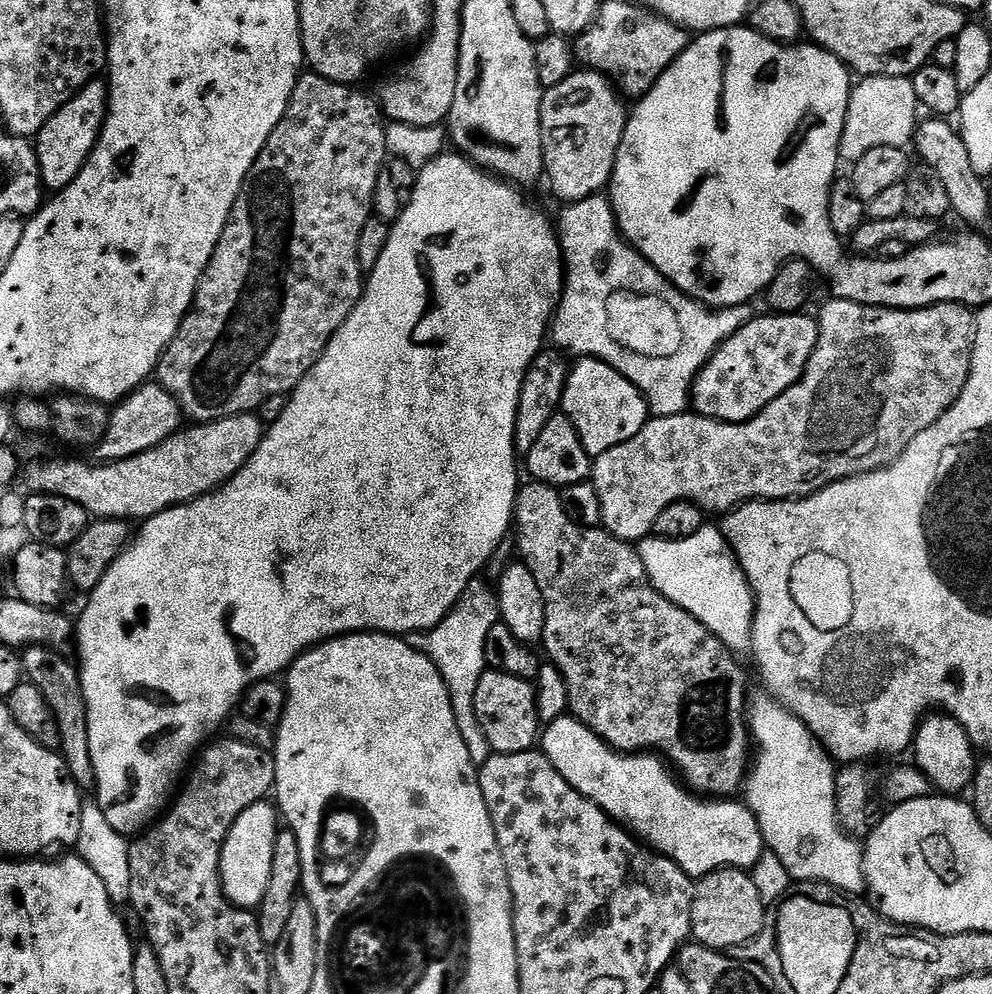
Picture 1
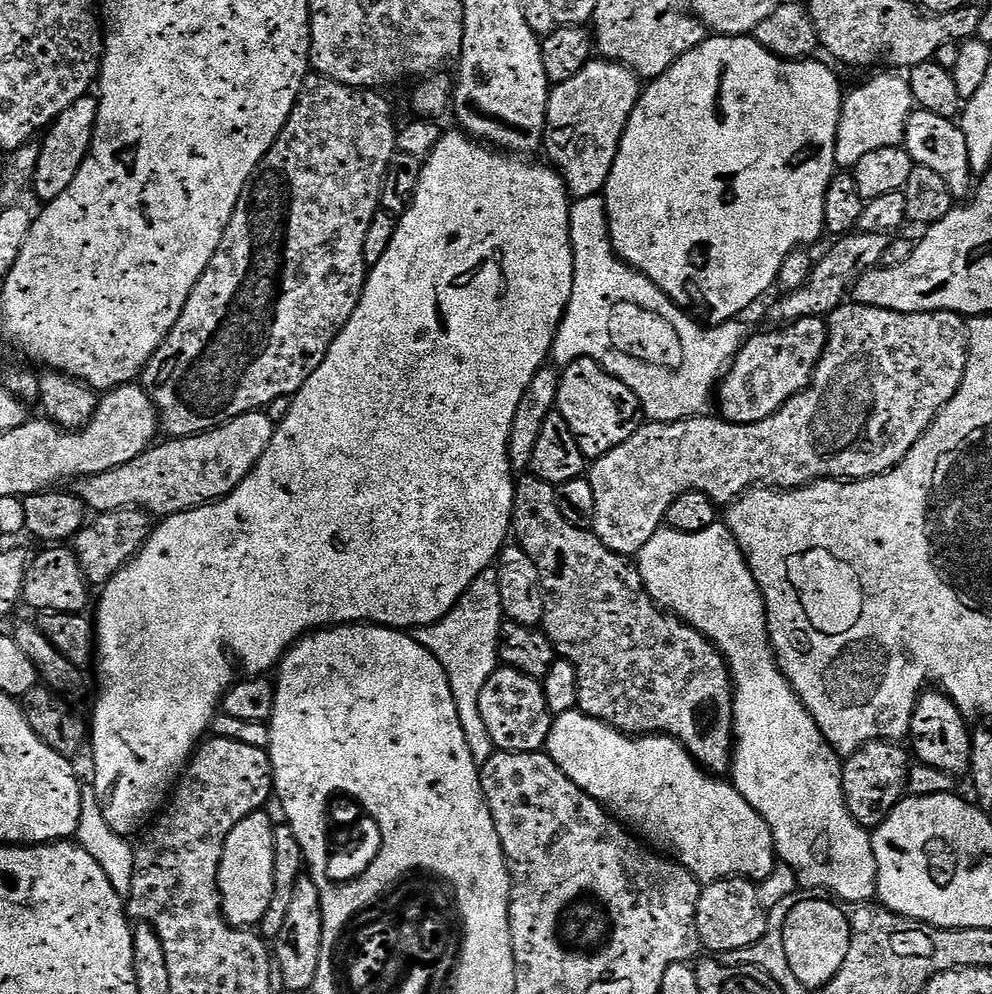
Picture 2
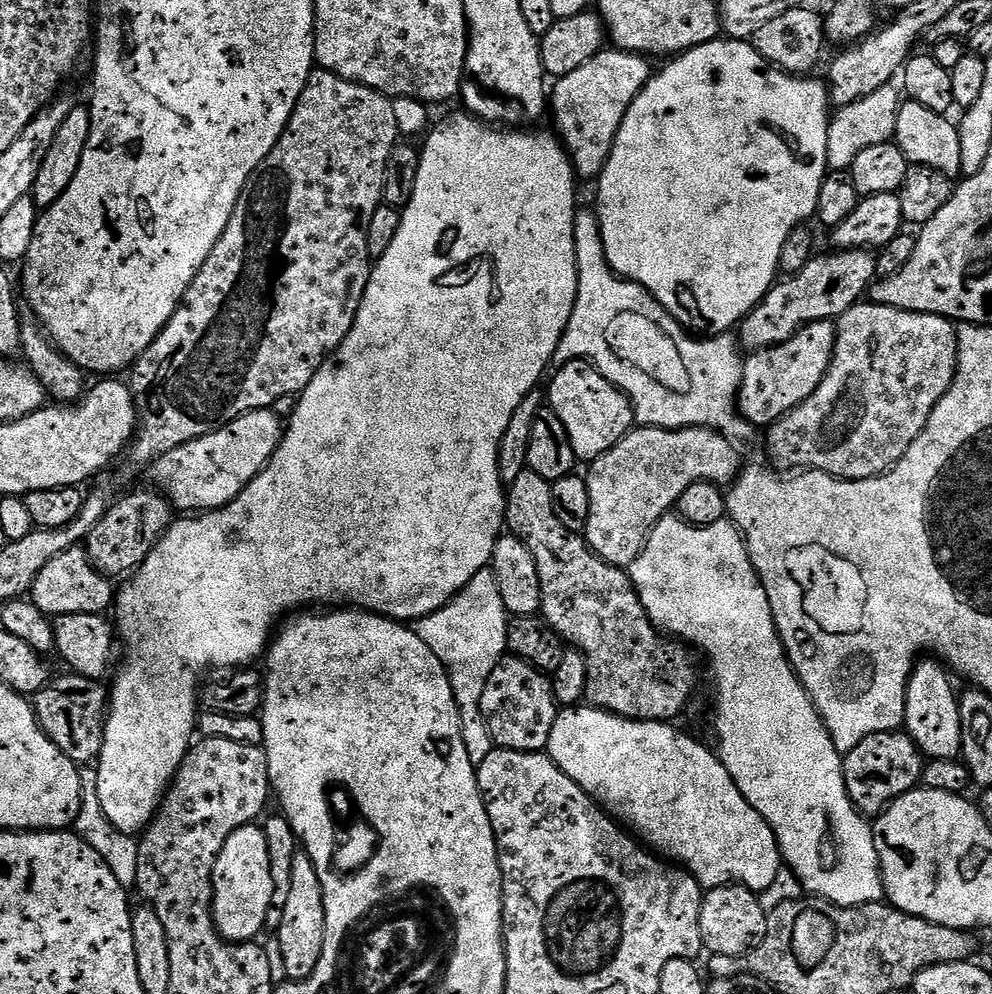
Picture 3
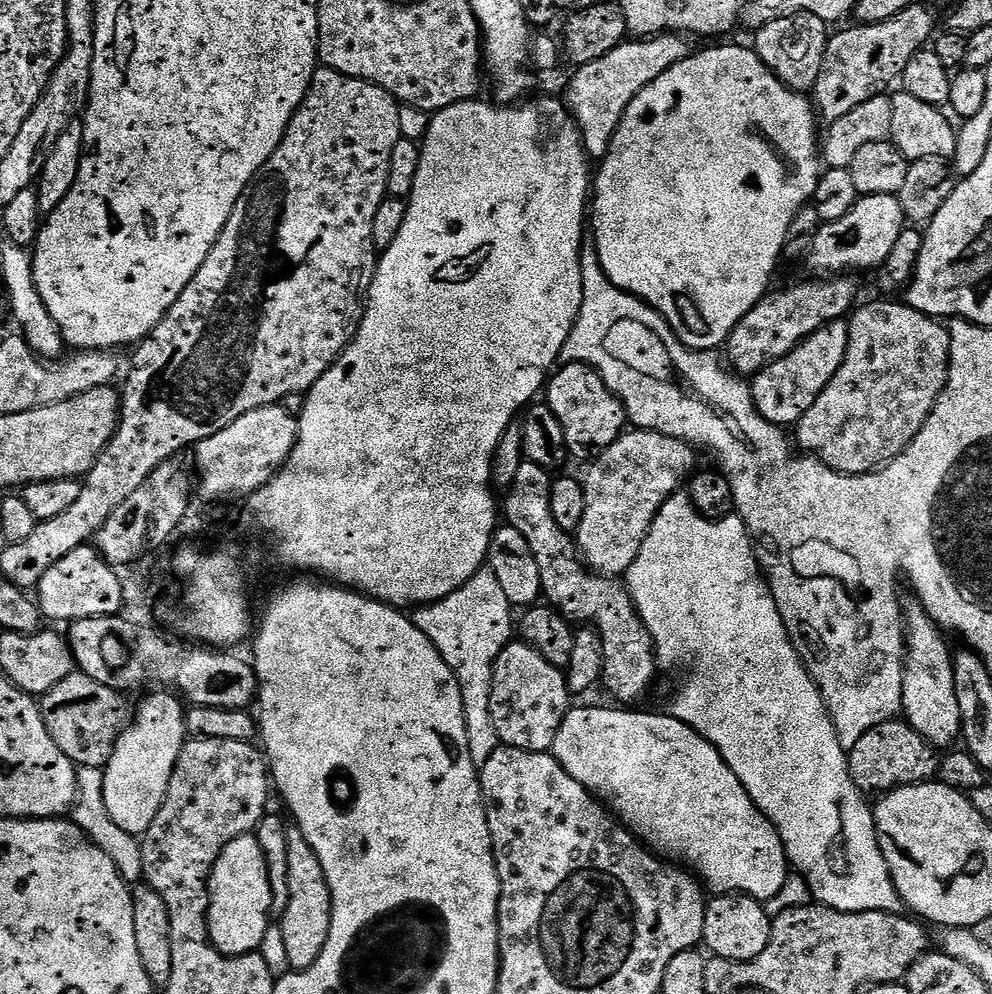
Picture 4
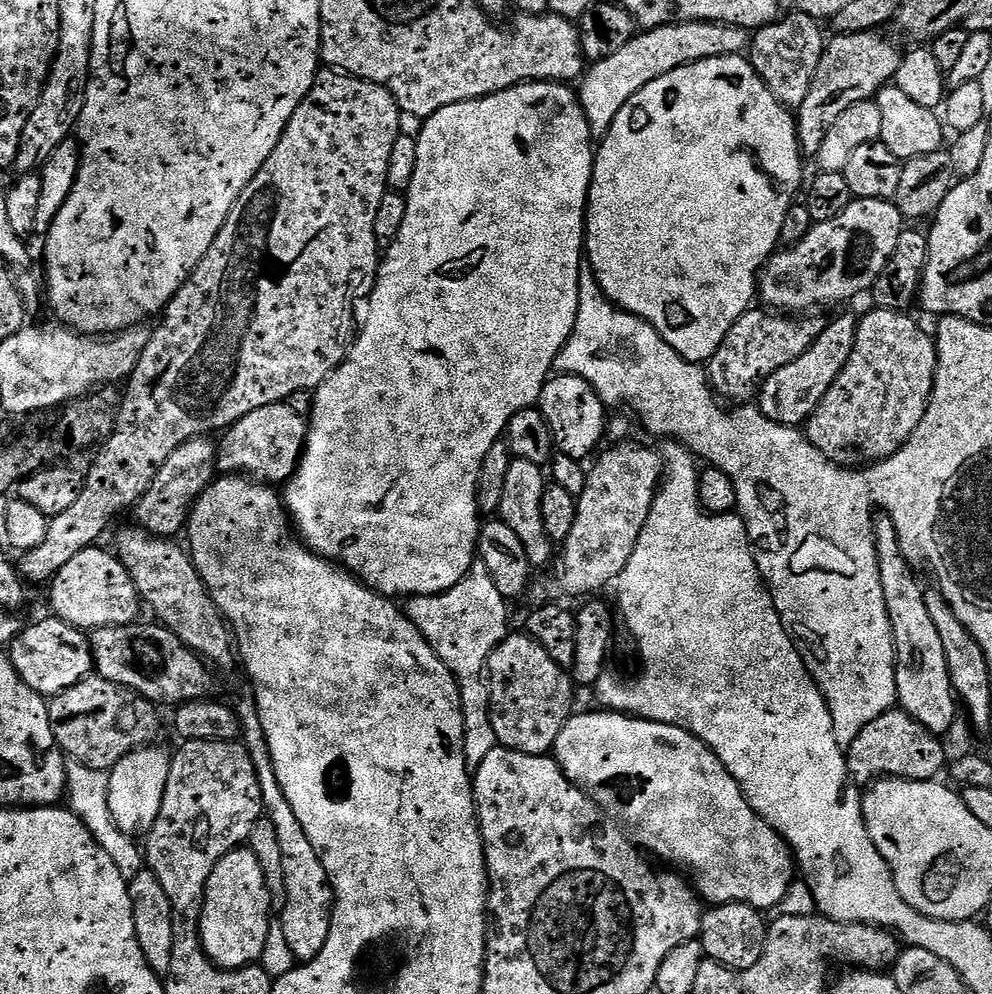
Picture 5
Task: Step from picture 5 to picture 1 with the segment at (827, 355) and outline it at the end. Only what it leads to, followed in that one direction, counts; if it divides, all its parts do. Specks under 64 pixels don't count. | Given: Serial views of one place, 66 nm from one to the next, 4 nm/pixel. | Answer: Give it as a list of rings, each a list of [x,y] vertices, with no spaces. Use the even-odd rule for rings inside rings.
[[[805,314],[767,315],[748,320],[704,363],[692,383],[690,404],[695,415],[740,424],[757,416],[778,394],[786,394],[800,381],[814,346],[818,346],[819,323]]]

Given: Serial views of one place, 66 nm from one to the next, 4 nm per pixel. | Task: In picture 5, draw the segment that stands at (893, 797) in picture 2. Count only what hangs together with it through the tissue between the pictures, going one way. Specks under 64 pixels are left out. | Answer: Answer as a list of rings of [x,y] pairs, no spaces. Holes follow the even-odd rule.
[[[902,710],[887,712],[874,718],[874,722],[870,722],[846,749],[848,775],[857,786],[868,786],[885,778],[936,780],[939,772],[946,768],[944,748],[940,744],[943,744],[941,737],[926,730],[926,726],[910,718],[910,714]]]

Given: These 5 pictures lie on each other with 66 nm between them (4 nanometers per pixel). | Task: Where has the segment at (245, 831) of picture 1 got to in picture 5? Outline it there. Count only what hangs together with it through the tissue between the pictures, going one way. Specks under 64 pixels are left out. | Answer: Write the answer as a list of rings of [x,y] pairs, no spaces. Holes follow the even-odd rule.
[[[251,847],[234,849],[214,866],[214,874],[206,882],[204,905],[200,911],[200,941],[205,954],[220,968],[247,968],[260,962],[266,945],[268,925],[273,915],[270,894],[266,886],[266,874],[262,874],[262,862],[258,862]]]

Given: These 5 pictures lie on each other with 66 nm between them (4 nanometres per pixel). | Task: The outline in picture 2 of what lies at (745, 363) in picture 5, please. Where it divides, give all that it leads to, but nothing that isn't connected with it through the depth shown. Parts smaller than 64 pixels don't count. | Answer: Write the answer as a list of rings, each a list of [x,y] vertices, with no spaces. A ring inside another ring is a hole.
[[[850,232],[839,237],[836,244],[824,257],[817,259],[812,266],[807,282],[798,290],[785,292],[780,301],[772,308],[772,316],[777,320],[777,325],[787,326],[795,324],[802,318],[811,316],[827,316],[849,299],[852,286],[860,275],[871,272],[880,264],[882,254],[890,242],[889,237],[882,232]]]

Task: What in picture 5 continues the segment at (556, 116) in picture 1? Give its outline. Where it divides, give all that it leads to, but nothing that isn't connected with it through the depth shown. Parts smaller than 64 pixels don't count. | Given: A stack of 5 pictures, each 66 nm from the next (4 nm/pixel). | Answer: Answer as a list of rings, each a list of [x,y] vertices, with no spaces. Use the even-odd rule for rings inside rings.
[[[701,20],[641,31],[630,42],[626,42],[618,54],[610,54],[610,58],[595,61],[579,81],[580,105],[593,137],[602,138],[608,133],[614,118],[618,118],[618,110],[622,110],[622,106],[626,106],[626,102],[630,102],[630,98],[642,90],[642,86],[650,86],[654,78],[662,78],[662,74],[670,74],[670,70],[678,70],[706,58],[741,55],[749,44],[749,29],[733,24],[707,24]]]

